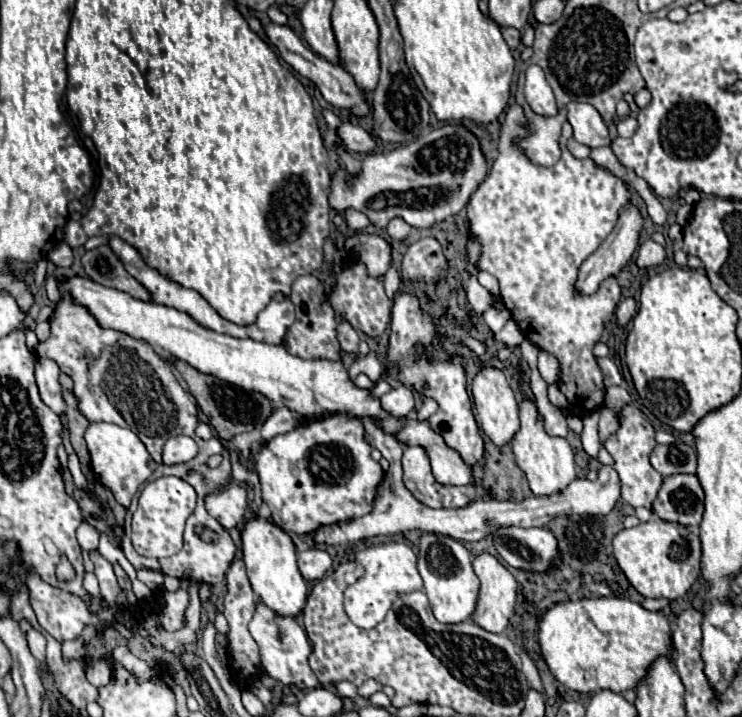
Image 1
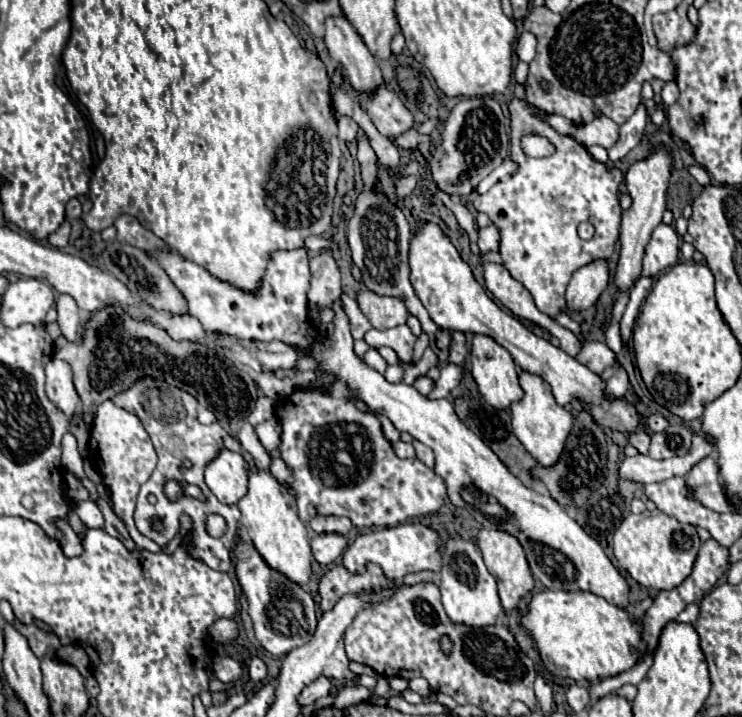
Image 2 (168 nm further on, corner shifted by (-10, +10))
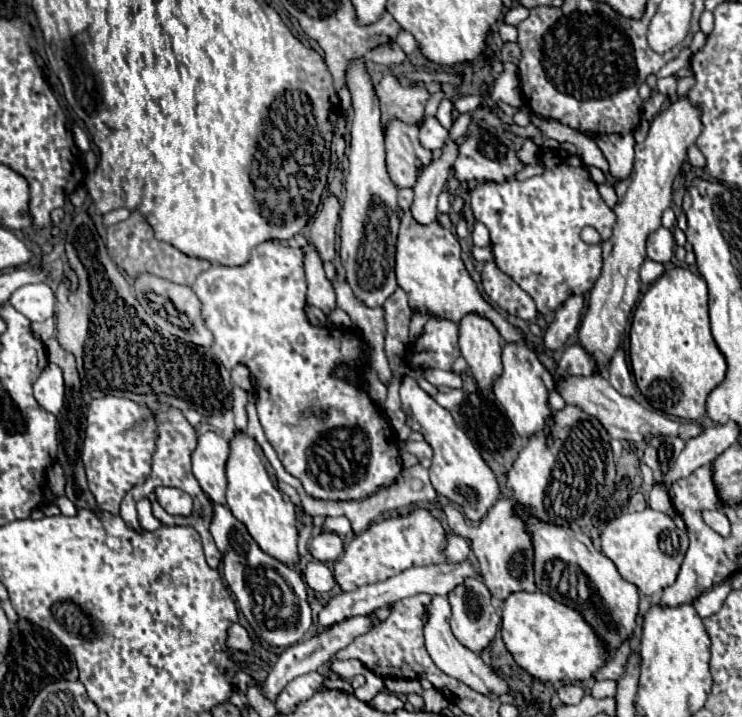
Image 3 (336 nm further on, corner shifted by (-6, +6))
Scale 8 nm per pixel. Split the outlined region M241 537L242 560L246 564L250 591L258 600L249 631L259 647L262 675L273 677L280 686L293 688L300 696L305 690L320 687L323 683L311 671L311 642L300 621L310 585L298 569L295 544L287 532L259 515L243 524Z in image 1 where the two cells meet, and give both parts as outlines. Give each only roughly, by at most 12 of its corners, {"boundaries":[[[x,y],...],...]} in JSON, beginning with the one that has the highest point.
{"boundaries":[[[255,515],[243,524],[250,591],[300,619],[310,585],[290,535]],[[255,603],[262,675],[302,695],[320,687],[300,619]]]}

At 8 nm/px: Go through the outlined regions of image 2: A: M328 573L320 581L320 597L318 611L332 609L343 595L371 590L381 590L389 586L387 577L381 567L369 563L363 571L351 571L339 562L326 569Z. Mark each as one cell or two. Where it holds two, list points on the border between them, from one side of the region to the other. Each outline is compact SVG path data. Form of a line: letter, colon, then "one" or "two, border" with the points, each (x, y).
A: one

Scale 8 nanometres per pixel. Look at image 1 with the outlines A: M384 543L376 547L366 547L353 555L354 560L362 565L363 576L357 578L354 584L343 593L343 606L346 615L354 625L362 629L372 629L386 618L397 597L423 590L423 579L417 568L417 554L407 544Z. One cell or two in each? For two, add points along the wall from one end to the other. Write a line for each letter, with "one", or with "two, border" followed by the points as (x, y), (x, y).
A: one

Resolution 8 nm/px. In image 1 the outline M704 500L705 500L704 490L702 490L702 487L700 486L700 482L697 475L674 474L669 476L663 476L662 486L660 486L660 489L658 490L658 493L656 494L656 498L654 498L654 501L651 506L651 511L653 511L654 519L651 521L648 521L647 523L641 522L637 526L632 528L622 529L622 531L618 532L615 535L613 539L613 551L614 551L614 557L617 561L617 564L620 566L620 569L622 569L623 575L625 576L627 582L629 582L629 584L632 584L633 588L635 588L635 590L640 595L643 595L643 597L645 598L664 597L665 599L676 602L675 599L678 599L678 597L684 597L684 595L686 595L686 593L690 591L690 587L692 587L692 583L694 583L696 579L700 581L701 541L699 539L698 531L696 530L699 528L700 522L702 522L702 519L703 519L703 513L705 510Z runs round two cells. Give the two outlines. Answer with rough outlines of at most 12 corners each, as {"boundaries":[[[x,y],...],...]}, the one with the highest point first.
{"boundaries":[[[697,475],[663,476],[654,517],[697,530],[705,494]],[[654,517],[622,529],[613,551],[645,598],[700,581],[698,531]]]}

